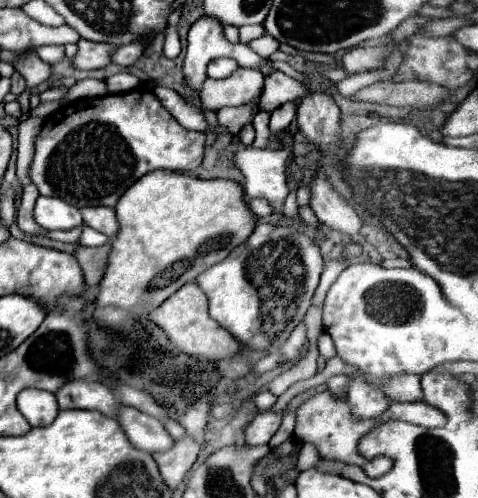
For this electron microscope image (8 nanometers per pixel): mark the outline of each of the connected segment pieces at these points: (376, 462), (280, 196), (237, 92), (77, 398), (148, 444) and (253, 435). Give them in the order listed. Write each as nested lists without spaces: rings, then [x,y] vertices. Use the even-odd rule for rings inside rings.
[[[320,392],[316,396],[312,396],[310,400],[306,400],[300,408],[298,408],[298,420],[296,420],[296,428],[294,428],[294,436],[298,440],[304,440],[304,442],[310,442],[318,448],[320,456],[326,458],[326,460],[336,460],[336,462],[344,462],[344,464],[356,464],[356,466],[362,466],[364,472],[372,478],[376,478],[378,474],[384,474],[386,472],[386,458],[374,458],[374,460],[368,460],[364,456],[360,456],[358,452],[358,440],[368,434],[370,430],[374,430],[374,424],[372,420],[368,422],[356,422],[352,420],[352,414],[350,414],[350,408],[348,408],[348,402],[344,398],[334,398],[330,392]]]
[[[286,146],[282,150],[236,150],[234,152],[234,164],[242,170],[246,184],[244,190],[248,190],[248,198],[252,196],[264,196],[274,206],[274,212],[282,212],[282,202],[288,196],[286,186],[286,160],[288,160],[290,148]]]
[[[236,68],[228,78],[206,78],[200,90],[200,102],[204,110],[218,112],[224,106],[242,106],[262,94],[264,74],[260,70]]]
[[[70,380],[56,392],[56,400],[62,410],[66,408],[82,408],[82,410],[98,410],[110,418],[118,412],[118,400],[110,388],[96,380]]]
[[[120,404],[118,422],[126,432],[132,446],[146,452],[162,452],[172,446],[172,436],[164,430],[164,424],[132,406]]]
[[[266,412],[266,414],[258,414],[252,424],[244,430],[246,442],[250,446],[258,446],[258,444],[268,444],[270,438],[274,436],[274,432],[280,426],[280,416],[282,412],[274,414],[274,412]]]

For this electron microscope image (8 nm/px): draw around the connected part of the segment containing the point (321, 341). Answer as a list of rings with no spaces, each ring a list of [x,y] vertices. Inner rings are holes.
[[[322,332],[322,334],[319,335],[317,344],[320,355],[326,361],[337,354],[333,340],[327,333]]]

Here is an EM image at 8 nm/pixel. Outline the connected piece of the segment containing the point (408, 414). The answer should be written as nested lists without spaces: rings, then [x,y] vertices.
[[[392,402],[392,406],[386,410],[382,416],[386,418],[398,418],[408,424],[416,424],[422,428],[436,428],[446,424],[446,416],[438,410],[428,406],[426,402],[412,402],[412,404],[402,404],[402,402]]]

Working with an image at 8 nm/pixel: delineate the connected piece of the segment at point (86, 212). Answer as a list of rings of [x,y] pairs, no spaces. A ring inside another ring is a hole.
[[[88,206],[82,208],[82,218],[88,226],[92,226],[94,230],[106,234],[108,238],[114,238],[118,234],[118,218],[116,218],[116,210],[114,208],[104,208],[104,206]]]

